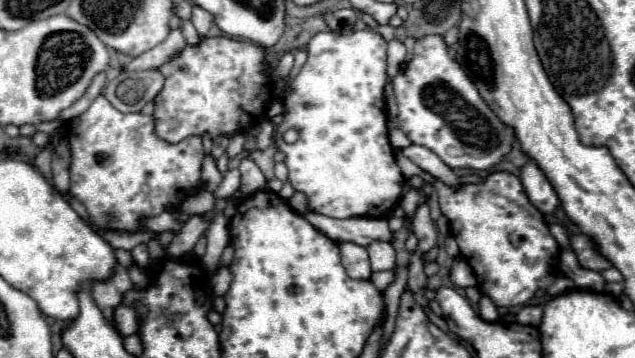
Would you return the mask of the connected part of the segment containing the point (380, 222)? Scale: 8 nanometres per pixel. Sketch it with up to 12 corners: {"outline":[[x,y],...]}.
{"outline":[[319,213],[305,219],[333,241],[361,247],[391,241],[385,219],[331,219]]}

